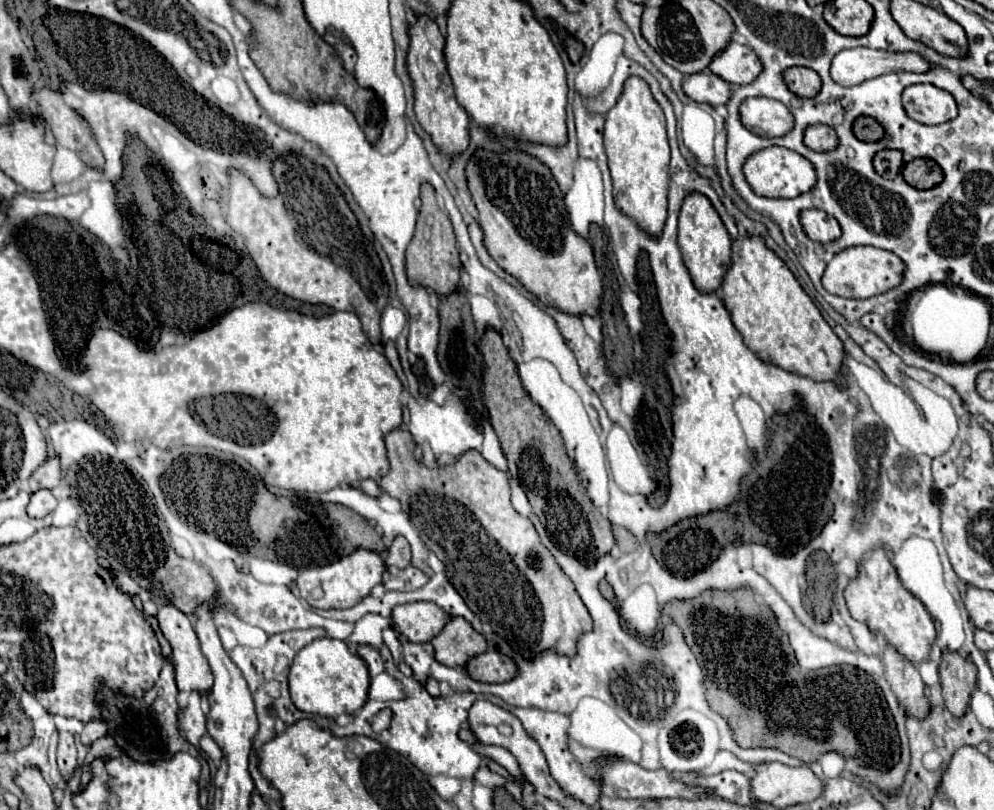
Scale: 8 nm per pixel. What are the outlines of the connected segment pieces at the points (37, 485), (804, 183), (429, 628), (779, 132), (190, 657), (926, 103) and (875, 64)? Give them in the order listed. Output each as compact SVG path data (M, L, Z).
M54 454L50 456L42 466L36 468L36 472L30 476L30 490L40 490L40 488L54 488L58 486L62 474L60 474L60 458Z
M770 146L766 150L752 154L744 164L744 176L758 196L768 196L768 198L796 198L798 194L814 188L814 184L818 182L818 176L810 160L800 156L798 152L780 146Z
M410 602L400 604L392 610L392 620L396 632L406 636L410 642L430 642L442 630L442 624L450 620L448 612L442 612L438 604L430 602Z
M746 98L740 106L742 122L758 136L786 136L794 128L794 116L786 104L770 98Z
M166 604L158 610L158 626L164 634L164 638L170 642L172 646L172 660L174 660L174 672L176 672L176 686L180 692L192 692L192 690L198 690L200 694L208 692L212 688L212 672L210 672L210 666L206 664L206 658L200 650L200 642L198 642L198 636L192 628L192 622L190 618L174 608L172 604Z
M932 84L908 86L902 94L902 104L906 114L922 124L944 124L958 116L954 96Z
M850 48L842 50L832 60L832 80L840 86L856 86L864 80L888 74L888 72L926 72L930 66L928 62L914 52L908 54L894 54L884 50L870 50L870 48Z

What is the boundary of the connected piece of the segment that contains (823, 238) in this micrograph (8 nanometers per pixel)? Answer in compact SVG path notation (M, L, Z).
M814 208L806 210L806 212L802 212L800 220L802 220L802 228L804 228L806 236L814 242L828 244L830 240L838 240L838 236L842 236L838 220L834 220L832 216L828 216L822 210L814 210Z

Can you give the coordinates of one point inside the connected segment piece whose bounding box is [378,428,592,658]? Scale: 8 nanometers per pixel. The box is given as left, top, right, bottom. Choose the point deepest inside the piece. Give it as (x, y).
(493, 556)

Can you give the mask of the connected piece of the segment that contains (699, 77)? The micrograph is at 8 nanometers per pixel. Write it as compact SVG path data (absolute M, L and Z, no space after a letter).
M708 70L686 76L682 88L690 100L706 102L710 106L726 104L726 100L730 100L730 92L732 92L732 84L728 84L720 76L714 76L714 72L708 72Z

